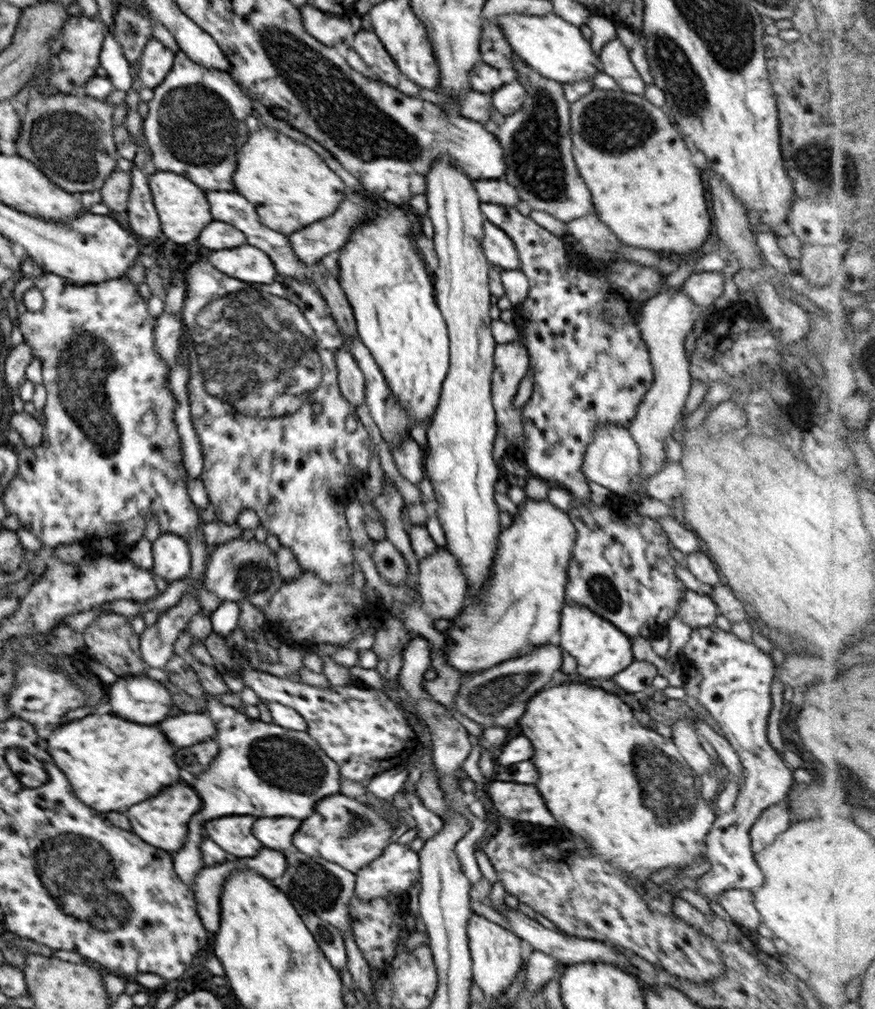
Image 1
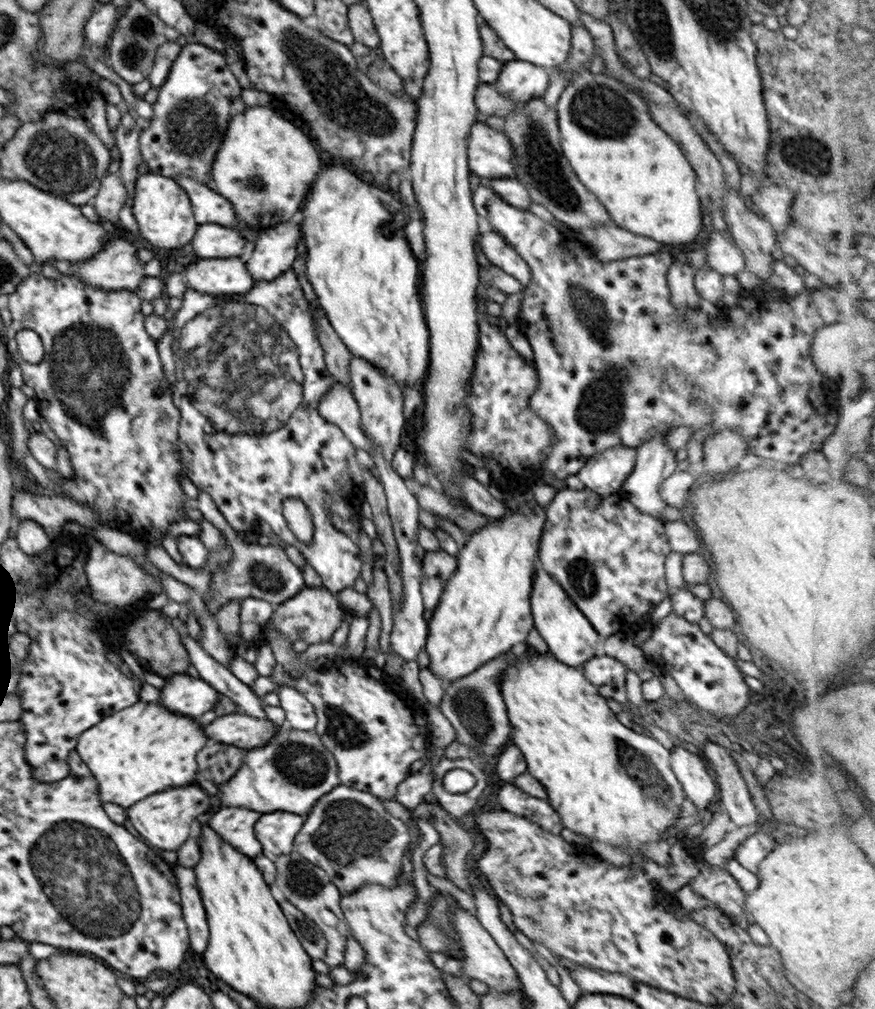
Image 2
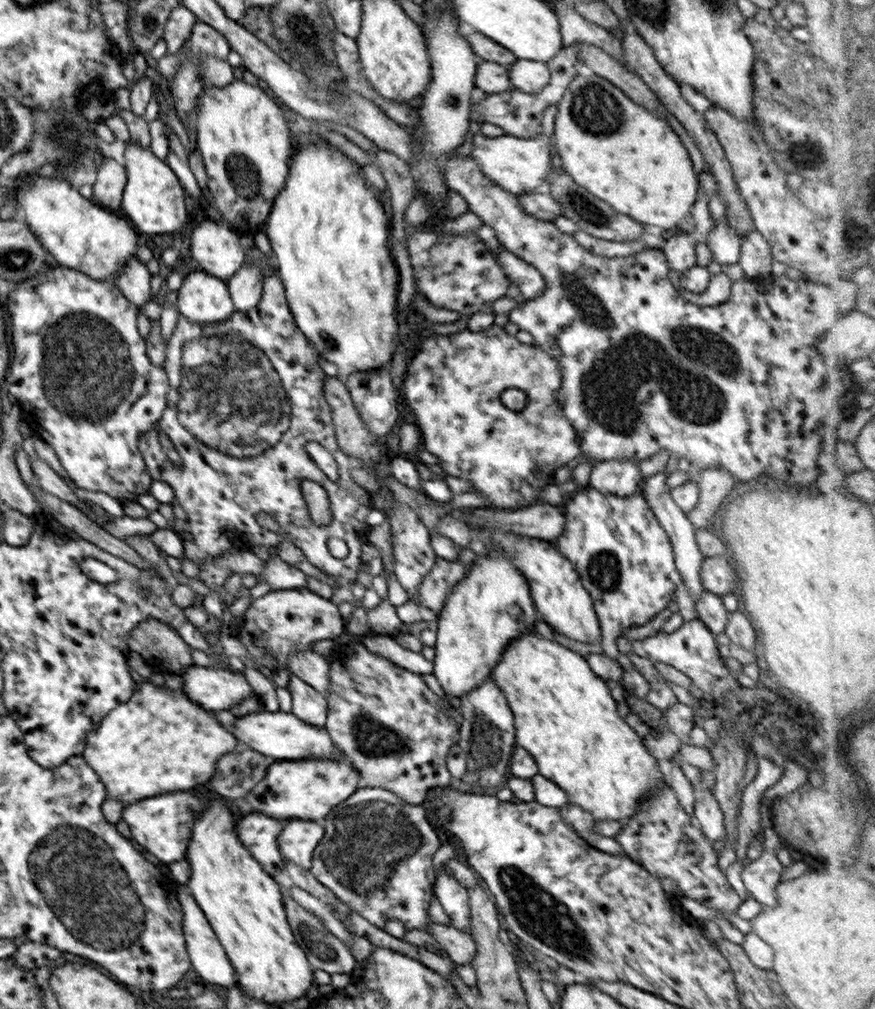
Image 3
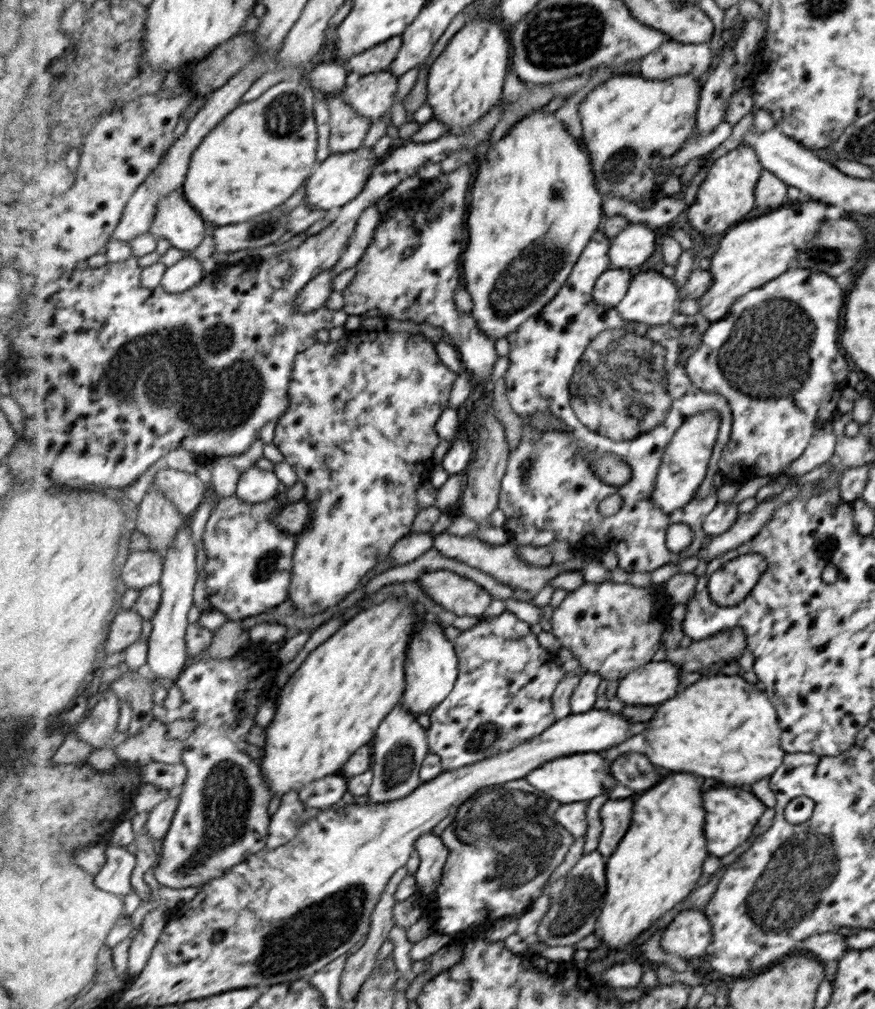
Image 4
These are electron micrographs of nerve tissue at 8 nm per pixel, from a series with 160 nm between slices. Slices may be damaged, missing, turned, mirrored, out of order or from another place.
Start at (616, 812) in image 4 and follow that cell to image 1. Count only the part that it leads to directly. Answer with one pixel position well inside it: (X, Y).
(234, 835)

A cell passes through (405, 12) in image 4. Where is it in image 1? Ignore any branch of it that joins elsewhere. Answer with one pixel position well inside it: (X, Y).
(559, 51)

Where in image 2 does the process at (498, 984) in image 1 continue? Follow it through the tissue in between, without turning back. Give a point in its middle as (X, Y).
(485, 962)

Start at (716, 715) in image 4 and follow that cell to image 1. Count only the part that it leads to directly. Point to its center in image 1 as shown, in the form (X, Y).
(111, 763)

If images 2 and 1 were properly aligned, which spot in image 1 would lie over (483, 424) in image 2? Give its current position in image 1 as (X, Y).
(493, 420)

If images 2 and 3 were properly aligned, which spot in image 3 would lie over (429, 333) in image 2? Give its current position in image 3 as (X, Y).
(414, 351)

